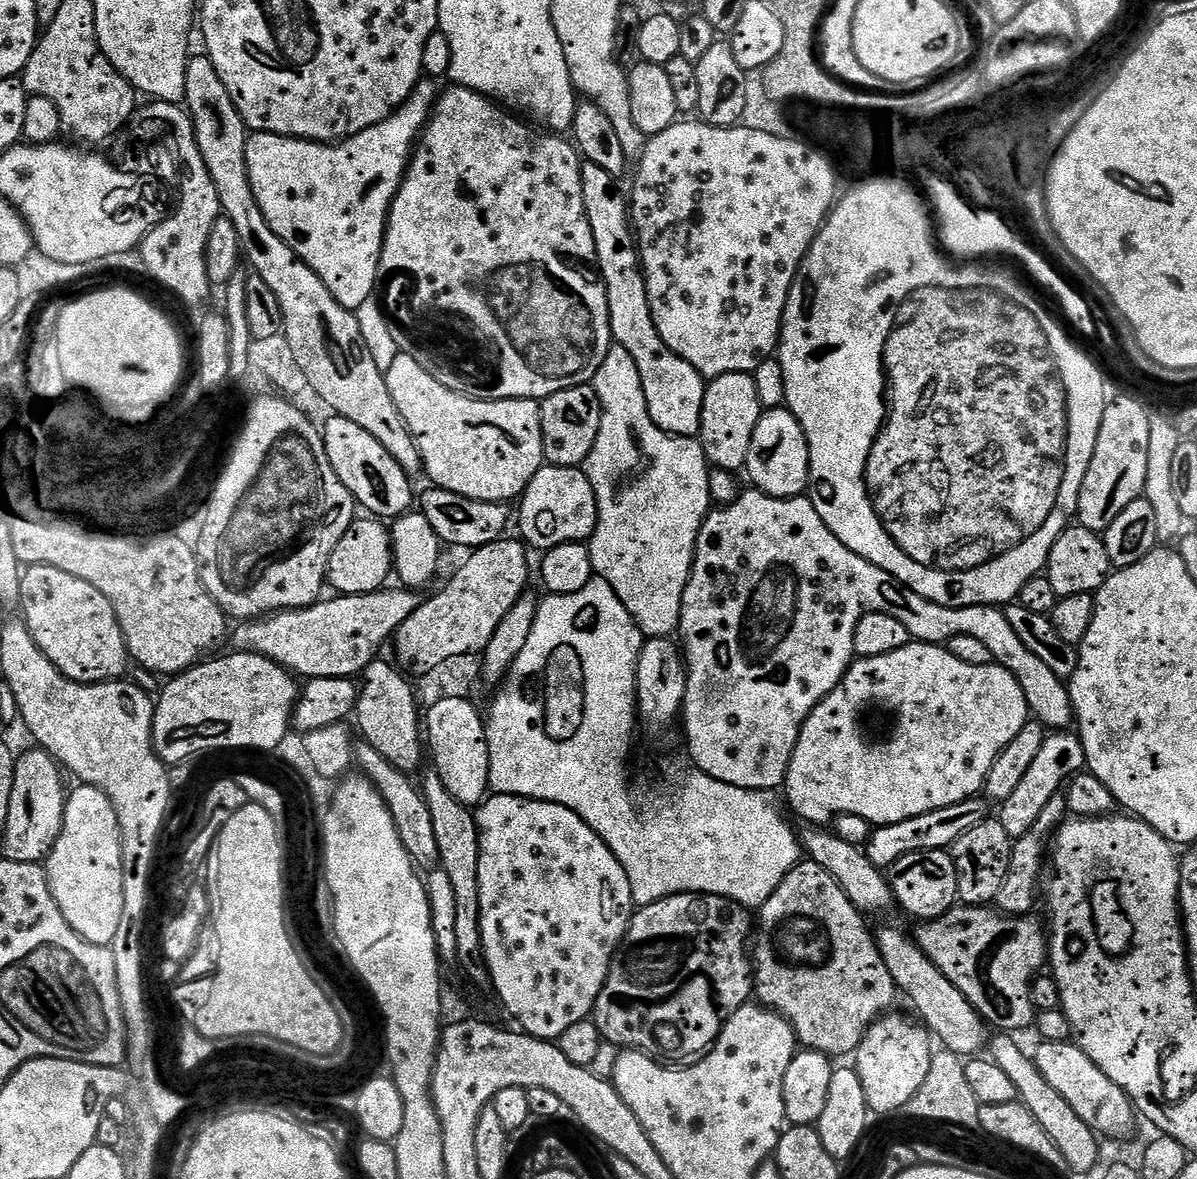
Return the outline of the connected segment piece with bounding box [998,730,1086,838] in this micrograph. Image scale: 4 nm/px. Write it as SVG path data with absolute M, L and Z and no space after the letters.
M1056 730L1045 735L1042 750L1034 757L1032 765L1026 769L1022 783L1014 789L1014 794L1010 794L1010 798L1006 798L999 805L998 819L1006 828L1006 834L1013 838L1026 834L1026 830L1030 830L1030 826L1038 822L1038 814L1042 814L1046 802L1057 796L1073 776L1085 771L1085 758L1086 750L1075 731Z

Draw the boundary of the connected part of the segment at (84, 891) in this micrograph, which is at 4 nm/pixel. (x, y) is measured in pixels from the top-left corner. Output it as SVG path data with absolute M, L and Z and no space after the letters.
M80 784L73 792L71 789L64 802L62 834L58 834L58 842L54 842L52 853L48 855L46 871L50 894L54 894L54 902L58 902L58 910L62 910L62 918L66 918L72 929L91 944L111 946L122 923L123 849L118 818L108 795L89 784Z

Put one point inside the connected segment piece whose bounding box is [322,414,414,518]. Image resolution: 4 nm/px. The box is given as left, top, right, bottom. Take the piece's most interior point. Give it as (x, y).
(375, 479)

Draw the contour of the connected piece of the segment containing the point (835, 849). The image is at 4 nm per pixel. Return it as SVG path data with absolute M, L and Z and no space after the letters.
M808 826L803 830L805 832L801 831L798 839L807 859L822 866L822 870L826 870L826 874L830 874L830 878L834 878L834 882L838 882L838 886L842 886L846 898L850 898L852 905L861 914L884 912L888 907L893 907L894 897L887 875L869 862L864 848L850 846L850 842L842 842L842 838L838 838L835 831L825 830L820 826Z

